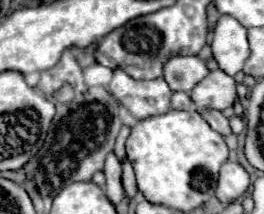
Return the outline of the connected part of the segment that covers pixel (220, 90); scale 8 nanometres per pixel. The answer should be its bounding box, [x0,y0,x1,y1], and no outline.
[190,70,236,112]

